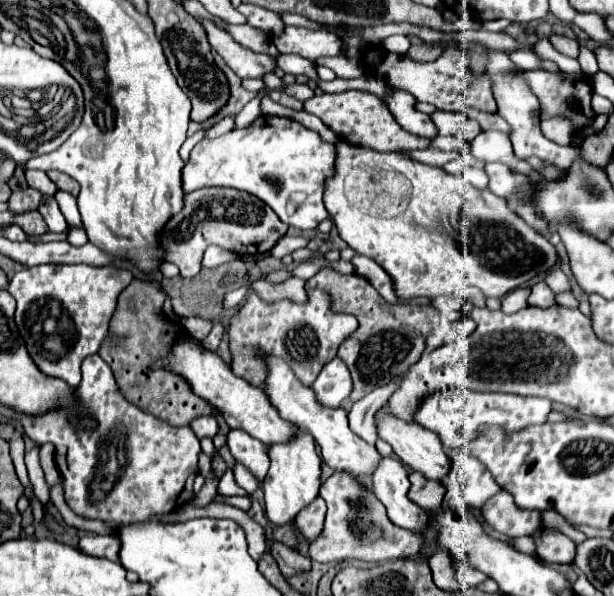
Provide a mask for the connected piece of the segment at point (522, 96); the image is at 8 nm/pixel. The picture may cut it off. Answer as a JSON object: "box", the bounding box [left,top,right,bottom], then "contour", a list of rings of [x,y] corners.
{"box":[483,50,575,166],"contour":[[[487,50],[487,60],[483,72],[491,78],[493,86],[493,96],[497,102],[497,112],[509,122],[511,126],[511,142],[517,158],[529,158],[529,156],[539,156],[541,160],[553,164],[553,166],[567,166],[571,164],[575,150],[569,146],[559,146],[551,140],[547,140],[539,128],[539,98],[531,92],[527,80],[521,74],[521,68],[511,62],[511,58],[505,52],[497,50]]]}

